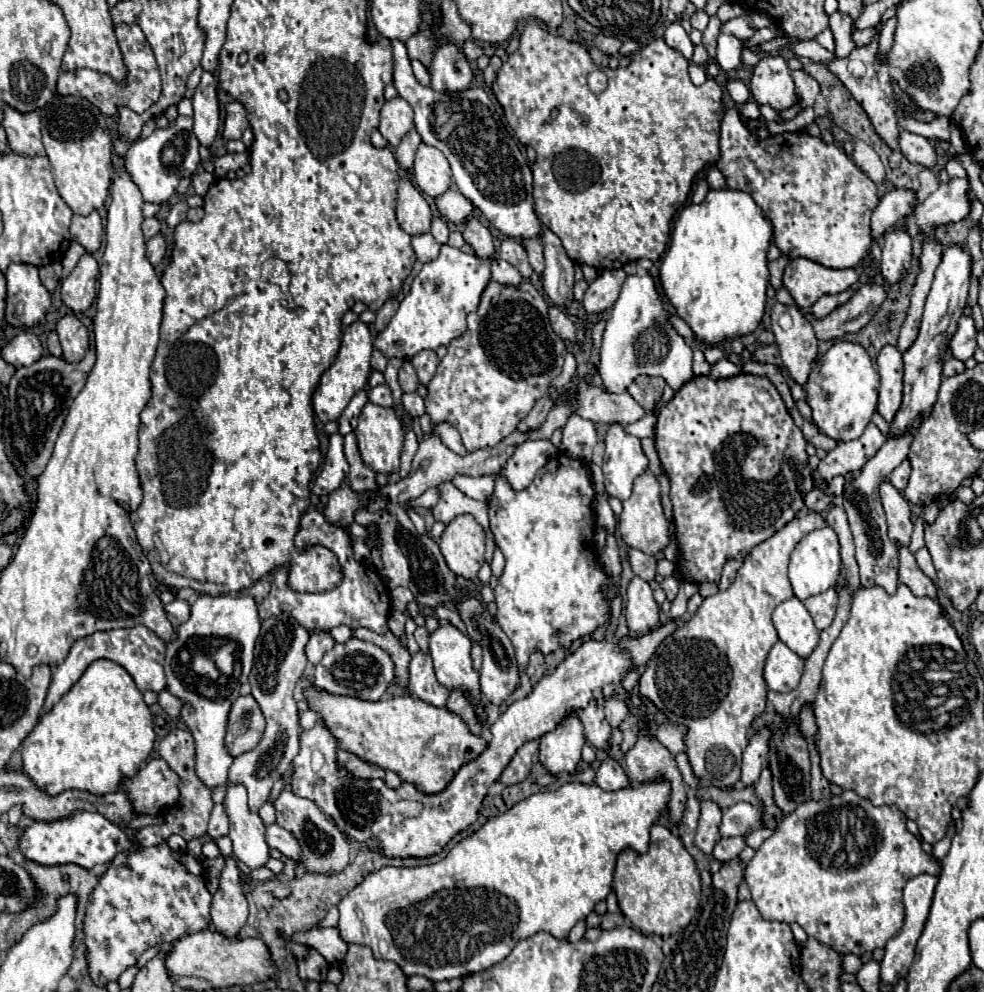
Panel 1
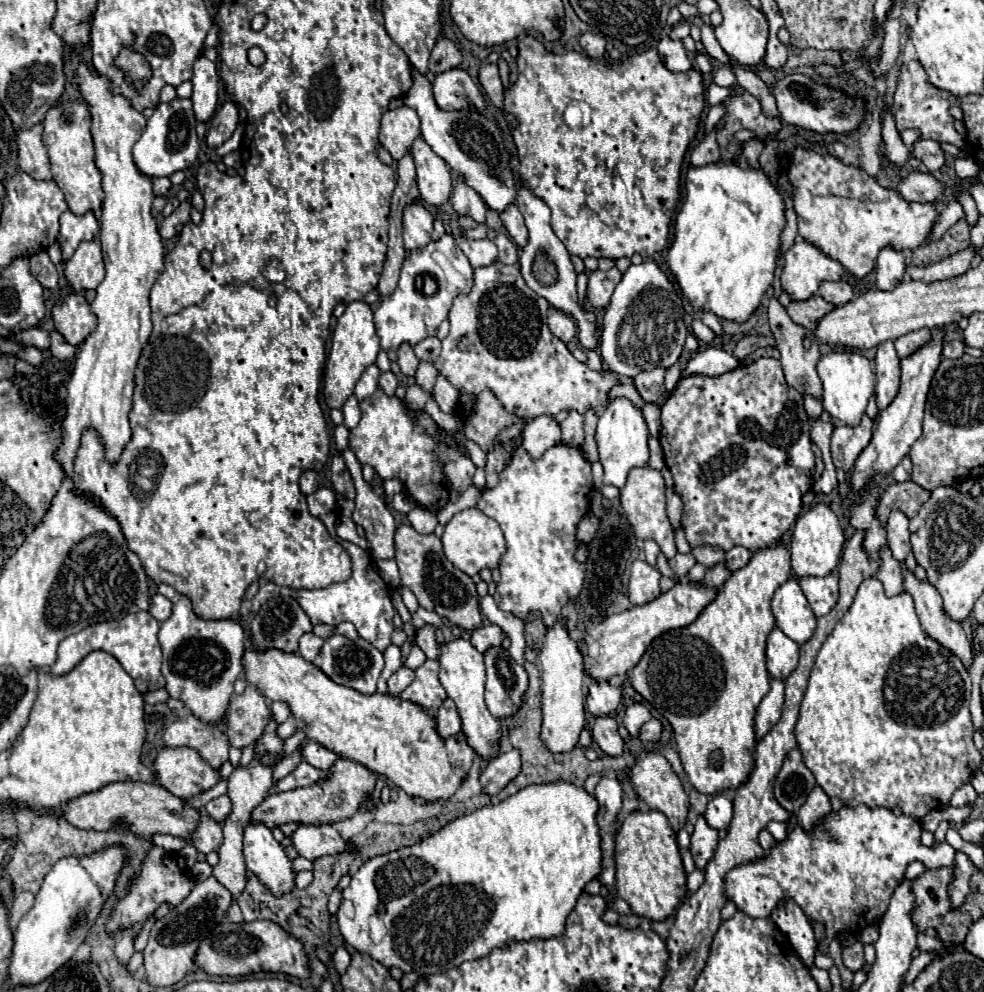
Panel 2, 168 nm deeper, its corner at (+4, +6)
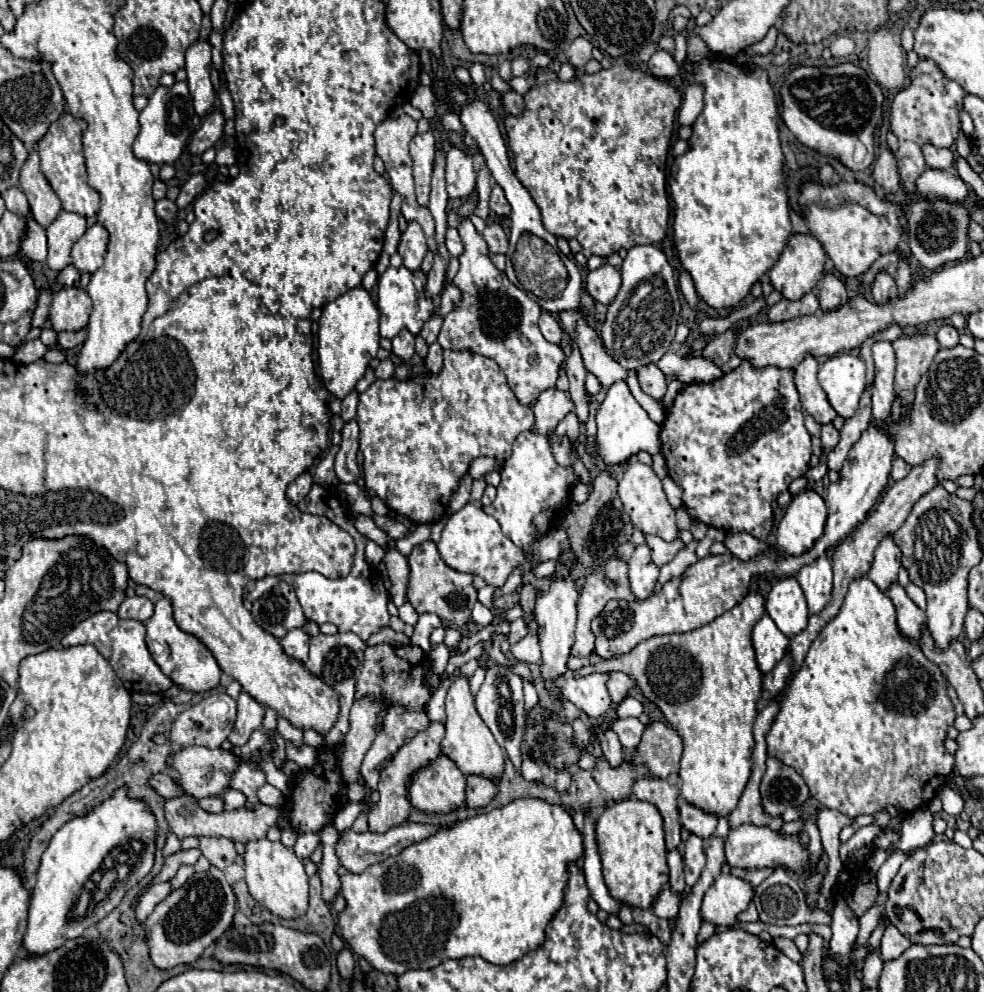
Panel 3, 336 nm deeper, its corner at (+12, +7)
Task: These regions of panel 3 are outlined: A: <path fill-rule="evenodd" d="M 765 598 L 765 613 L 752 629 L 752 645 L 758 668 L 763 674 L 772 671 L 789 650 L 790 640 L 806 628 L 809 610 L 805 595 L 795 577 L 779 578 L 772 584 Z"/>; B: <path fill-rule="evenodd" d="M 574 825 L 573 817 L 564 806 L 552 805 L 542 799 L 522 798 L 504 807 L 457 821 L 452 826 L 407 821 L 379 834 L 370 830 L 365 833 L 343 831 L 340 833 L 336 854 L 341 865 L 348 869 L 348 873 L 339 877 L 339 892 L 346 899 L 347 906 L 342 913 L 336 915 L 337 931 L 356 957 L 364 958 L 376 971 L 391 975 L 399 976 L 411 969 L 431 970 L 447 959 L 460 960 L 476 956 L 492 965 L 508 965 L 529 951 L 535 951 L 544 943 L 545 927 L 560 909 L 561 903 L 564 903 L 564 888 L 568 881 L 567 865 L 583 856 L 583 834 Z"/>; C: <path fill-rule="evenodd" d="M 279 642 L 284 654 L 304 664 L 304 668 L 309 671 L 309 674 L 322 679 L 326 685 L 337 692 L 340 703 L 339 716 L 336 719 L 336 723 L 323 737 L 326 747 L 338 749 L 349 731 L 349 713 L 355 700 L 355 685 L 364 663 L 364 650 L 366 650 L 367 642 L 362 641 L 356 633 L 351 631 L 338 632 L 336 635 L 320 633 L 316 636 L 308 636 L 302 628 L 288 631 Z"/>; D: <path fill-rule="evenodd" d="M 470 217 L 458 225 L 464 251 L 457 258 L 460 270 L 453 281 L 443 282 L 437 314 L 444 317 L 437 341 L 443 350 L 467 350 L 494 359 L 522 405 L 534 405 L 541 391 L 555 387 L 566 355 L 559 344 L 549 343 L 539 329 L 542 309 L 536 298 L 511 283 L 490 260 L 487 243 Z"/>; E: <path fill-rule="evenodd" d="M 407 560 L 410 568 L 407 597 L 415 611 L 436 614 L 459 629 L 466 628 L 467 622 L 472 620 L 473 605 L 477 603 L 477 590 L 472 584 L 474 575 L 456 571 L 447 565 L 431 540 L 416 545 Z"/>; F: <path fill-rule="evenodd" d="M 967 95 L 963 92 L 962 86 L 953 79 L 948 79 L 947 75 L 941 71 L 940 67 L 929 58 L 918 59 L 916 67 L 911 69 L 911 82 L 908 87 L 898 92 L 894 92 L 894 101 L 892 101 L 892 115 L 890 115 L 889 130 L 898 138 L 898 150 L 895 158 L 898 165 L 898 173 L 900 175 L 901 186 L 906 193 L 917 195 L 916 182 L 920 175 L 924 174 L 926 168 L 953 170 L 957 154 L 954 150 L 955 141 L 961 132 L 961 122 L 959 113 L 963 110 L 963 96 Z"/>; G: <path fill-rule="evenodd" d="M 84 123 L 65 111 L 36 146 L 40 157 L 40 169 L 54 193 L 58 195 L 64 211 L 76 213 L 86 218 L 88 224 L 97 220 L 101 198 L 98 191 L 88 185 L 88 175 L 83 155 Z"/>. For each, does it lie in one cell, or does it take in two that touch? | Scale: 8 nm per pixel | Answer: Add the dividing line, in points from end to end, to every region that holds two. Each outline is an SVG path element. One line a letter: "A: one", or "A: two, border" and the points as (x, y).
A: two, border (765, 613), (775, 626), (789, 640)
B: two, border (446, 826), (424, 840), (406, 846), (398, 854), (370, 864), (361, 872), (348, 872)
C: two, border (310, 636), (308, 650), (305, 663)
D: two, border (451, 281), (459, 288), (461, 301), (456, 308), (444, 317)
E: one
F: two, border (953, 147), (927, 143), (922, 148), (927, 167)
G: one

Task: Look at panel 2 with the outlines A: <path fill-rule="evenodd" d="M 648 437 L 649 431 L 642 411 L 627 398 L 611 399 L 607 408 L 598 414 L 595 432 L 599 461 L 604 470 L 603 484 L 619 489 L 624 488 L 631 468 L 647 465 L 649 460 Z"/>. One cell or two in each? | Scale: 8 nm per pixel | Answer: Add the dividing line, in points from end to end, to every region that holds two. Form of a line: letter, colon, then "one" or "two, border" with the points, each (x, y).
A: one

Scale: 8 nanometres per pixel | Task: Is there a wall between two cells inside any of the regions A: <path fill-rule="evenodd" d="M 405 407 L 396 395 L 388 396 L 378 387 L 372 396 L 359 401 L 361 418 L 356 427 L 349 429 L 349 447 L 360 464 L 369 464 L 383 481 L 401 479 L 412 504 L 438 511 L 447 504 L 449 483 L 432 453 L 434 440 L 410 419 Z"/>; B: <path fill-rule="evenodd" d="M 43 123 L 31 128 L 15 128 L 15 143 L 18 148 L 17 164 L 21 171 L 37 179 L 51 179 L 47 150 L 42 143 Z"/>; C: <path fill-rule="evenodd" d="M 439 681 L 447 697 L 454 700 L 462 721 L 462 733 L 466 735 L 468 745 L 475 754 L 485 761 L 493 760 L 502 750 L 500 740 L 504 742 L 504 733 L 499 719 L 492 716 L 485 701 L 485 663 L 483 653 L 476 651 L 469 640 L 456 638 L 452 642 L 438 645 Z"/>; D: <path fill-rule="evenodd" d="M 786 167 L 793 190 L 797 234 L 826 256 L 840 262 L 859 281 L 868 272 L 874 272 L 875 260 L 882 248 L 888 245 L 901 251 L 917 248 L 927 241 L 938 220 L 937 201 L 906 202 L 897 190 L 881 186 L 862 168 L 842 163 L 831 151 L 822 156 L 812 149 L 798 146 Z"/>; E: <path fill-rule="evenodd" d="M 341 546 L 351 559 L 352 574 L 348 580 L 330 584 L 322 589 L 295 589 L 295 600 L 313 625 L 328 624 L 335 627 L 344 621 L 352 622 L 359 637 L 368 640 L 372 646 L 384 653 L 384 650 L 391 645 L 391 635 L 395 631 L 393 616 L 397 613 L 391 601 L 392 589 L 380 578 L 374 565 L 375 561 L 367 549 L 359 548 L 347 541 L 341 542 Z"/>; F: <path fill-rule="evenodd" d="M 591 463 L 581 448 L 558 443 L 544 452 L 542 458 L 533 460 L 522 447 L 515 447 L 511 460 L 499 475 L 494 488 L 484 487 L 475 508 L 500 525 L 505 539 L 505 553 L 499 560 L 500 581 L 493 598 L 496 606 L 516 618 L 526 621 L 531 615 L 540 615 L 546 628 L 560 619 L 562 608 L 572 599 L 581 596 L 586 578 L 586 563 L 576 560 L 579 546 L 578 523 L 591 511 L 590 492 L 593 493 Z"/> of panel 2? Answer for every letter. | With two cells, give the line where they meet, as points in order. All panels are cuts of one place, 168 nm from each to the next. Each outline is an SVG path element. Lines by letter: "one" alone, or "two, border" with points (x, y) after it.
A: one
B: one
C: one
D: one
E: one
F: one

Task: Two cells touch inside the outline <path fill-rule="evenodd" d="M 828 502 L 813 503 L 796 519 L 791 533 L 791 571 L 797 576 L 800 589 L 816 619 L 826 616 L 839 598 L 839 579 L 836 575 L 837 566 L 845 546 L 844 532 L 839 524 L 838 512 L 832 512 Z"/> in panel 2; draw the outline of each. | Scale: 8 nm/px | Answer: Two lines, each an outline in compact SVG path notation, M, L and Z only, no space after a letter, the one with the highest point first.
M828 502L813 503L809 509L804 510L796 519L791 533L791 571L797 579L808 577L822 578L836 572L837 566L845 546L844 532L839 524L838 512L832 512Z
M836 572L822 578L798 579L798 582L816 619L826 616L834 608L839 598L839 579Z

